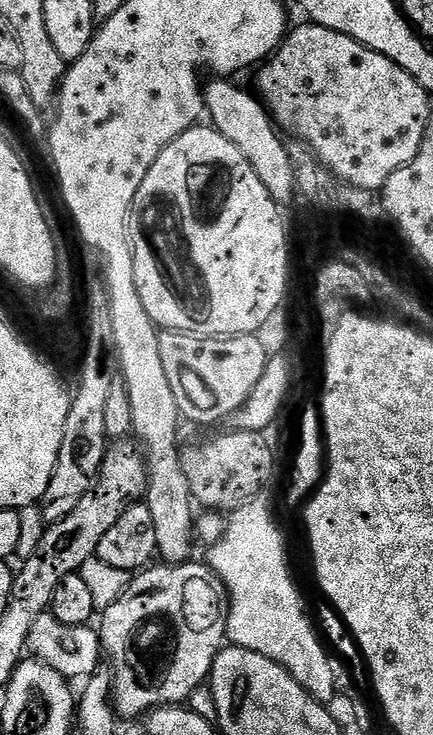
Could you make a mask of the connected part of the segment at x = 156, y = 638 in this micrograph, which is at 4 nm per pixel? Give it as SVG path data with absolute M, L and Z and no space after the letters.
M161 563L159 565L160 568L149 566L143 569L139 574L133 575L132 582L122 594L122 598L118 598L118 602L114 602L114 606L110 606L99 617L100 624L98 620L98 631L100 634L100 647L105 657L112 656L112 668L110 667L110 675L112 677L112 706L116 709L117 717L137 716L137 718L140 718L151 712L154 708L183 705L190 700L191 695L194 694L194 690L203 685L211 677L216 656L226 644L226 600L222 595L222 588L218 583L216 573L208 567L207 563L192 563Z

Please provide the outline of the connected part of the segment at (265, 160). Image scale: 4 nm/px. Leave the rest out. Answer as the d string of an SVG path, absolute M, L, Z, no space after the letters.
M212 78L209 81L209 84L207 81L203 85L202 91L207 119L212 119L209 120L211 127L221 132L230 142L234 142L238 150L242 150L254 174L262 178L262 186L266 186L266 190L275 198L277 204L287 206L297 191L295 176L291 170L291 162L287 158L285 141L278 135L271 115L251 91L248 93L246 89L232 84L236 82L231 79Z

